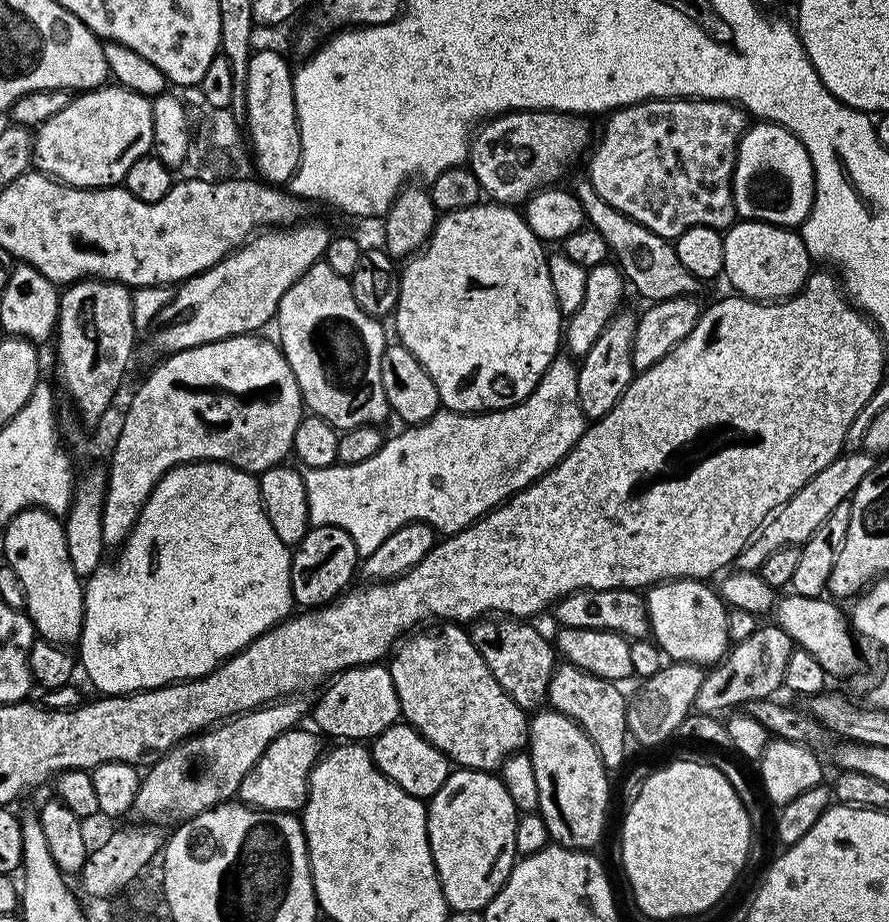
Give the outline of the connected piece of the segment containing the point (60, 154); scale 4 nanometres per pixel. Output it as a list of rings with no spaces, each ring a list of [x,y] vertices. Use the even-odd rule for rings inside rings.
[[[111,84],[73,95],[54,115],[41,121],[32,137],[32,155],[39,171],[75,188],[123,181],[131,148],[139,140],[152,139],[152,100],[132,88]]]

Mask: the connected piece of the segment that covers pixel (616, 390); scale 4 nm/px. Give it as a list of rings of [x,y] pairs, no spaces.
[[[617,311],[612,321],[602,330],[602,334],[598,334],[594,346],[590,346],[590,350],[578,364],[577,378],[581,402],[585,409],[592,411],[593,408],[596,414],[609,412],[614,407],[634,375],[632,343],[636,333],[637,317],[624,311]]]

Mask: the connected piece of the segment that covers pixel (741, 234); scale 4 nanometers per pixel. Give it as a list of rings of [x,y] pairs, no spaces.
[[[744,220],[741,224],[733,226],[729,232],[723,233],[724,262],[723,275],[728,275],[728,280],[733,284],[735,291],[747,294],[752,298],[772,298],[775,292],[780,294],[795,294],[804,287],[810,273],[814,268],[813,257],[808,255],[808,247],[804,244],[804,237],[799,231],[791,232],[783,223],[767,224],[764,220]]]

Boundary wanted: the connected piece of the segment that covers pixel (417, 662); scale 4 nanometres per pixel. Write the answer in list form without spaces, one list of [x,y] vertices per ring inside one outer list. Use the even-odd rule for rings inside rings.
[[[459,623],[433,624],[436,624],[433,628],[421,627],[405,635],[395,645],[390,667],[398,690],[401,713],[406,714],[407,719],[415,727],[426,729],[427,735],[441,748],[447,750],[451,759],[460,766],[475,765],[476,756],[507,758],[512,753],[521,751],[530,740],[529,713],[524,713],[520,709],[519,702],[496,681],[496,676],[488,669],[483,654],[476,649],[475,642],[460,629],[463,627]]]

